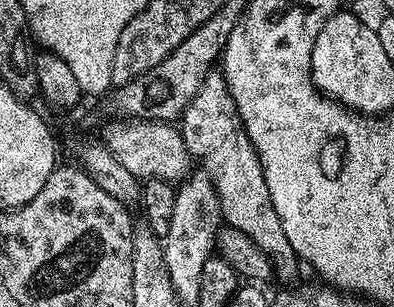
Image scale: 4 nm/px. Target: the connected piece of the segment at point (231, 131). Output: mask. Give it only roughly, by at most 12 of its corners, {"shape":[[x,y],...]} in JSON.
{"shape":[[224,72],[181,113],[189,154],[217,192],[224,224],[291,280],[287,243],[259,155]]}

